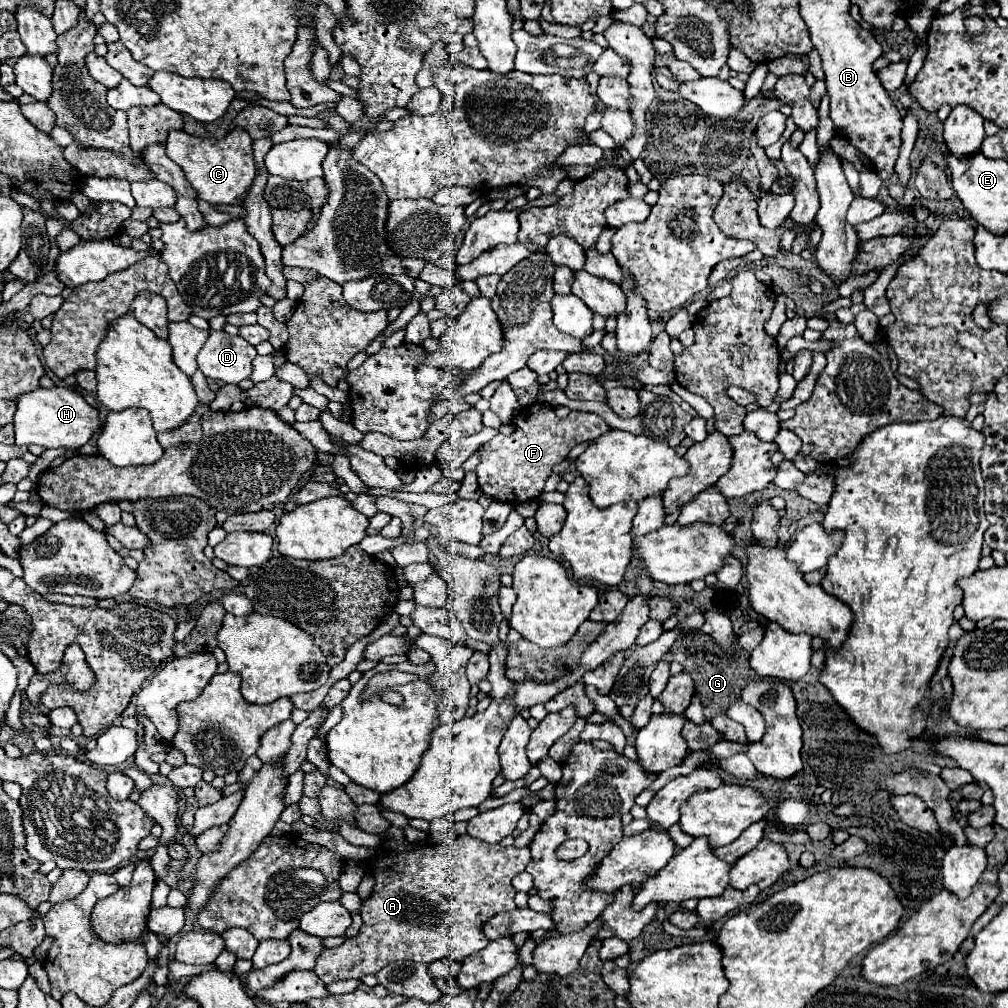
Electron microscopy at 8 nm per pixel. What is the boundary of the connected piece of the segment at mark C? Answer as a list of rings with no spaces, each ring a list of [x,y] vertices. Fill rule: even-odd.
[[[242,129],[230,131],[224,139],[202,139],[188,135],[186,131],[170,131],[164,147],[166,155],[186,173],[186,179],[198,193],[198,199],[212,205],[232,205],[240,195],[248,191],[256,175],[252,139]]]

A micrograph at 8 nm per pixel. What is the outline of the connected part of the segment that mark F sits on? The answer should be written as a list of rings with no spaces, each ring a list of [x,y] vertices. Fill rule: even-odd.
[[[534,403],[520,409],[514,415],[512,425],[512,435],[496,435],[482,445],[482,461],[476,467],[480,489],[488,497],[510,505],[538,499],[546,479],[552,475],[552,469],[568,457],[574,445],[582,441],[592,441],[610,429],[598,415],[592,413],[572,411],[566,419],[558,419],[548,403]]]

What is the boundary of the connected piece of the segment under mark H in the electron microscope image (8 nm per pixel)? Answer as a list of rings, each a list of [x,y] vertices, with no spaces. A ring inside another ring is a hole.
[[[36,389],[32,393],[18,397],[18,409],[14,415],[14,429],[16,429],[16,445],[42,445],[46,449],[80,449],[100,431],[100,417],[98,409],[88,405],[86,399],[68,389]]]

